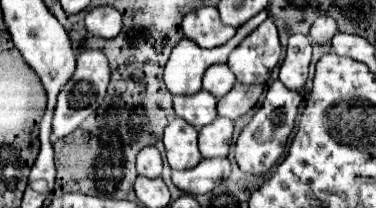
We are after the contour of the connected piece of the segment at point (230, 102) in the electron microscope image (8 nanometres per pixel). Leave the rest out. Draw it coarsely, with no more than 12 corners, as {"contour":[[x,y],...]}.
{"contour":[[264,86],[234,88],[218,100],[218,116],[238,120]]}

